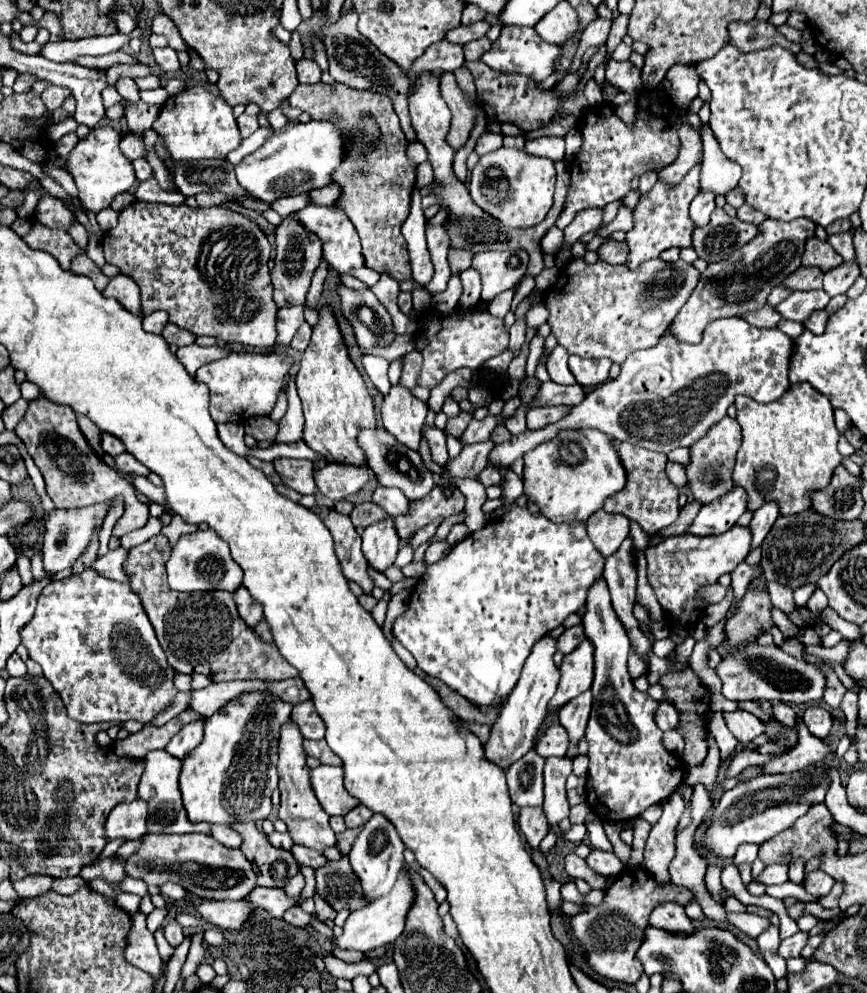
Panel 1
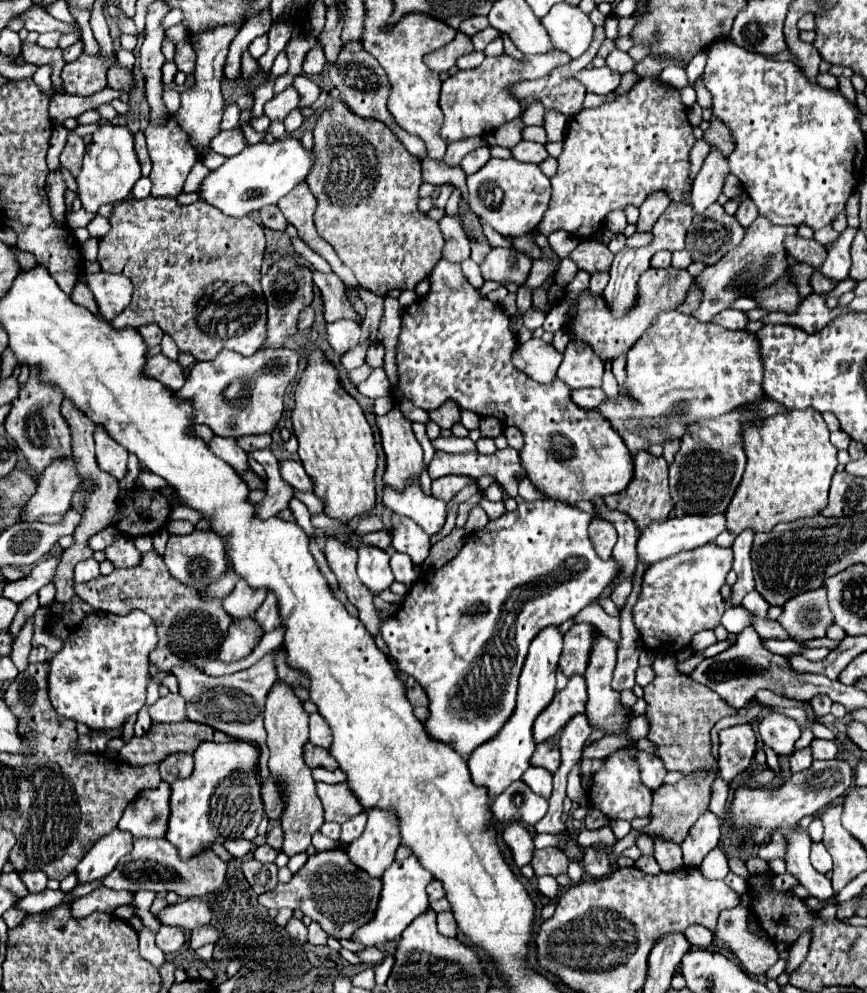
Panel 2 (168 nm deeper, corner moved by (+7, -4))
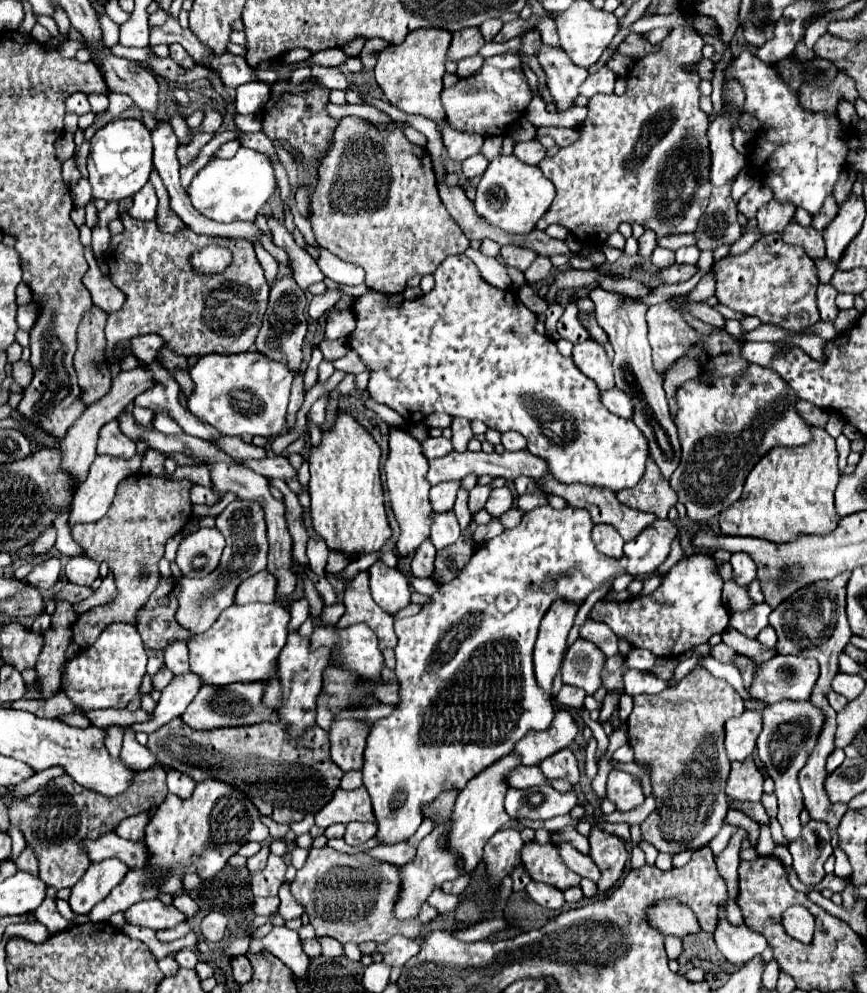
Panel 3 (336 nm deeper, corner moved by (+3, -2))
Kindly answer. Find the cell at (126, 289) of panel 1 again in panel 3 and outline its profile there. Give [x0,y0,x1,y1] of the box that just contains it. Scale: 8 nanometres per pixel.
[84,247,125,313]

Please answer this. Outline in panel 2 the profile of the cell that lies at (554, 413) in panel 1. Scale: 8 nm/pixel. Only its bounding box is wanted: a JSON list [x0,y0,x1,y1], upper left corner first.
[503,427,523,451]

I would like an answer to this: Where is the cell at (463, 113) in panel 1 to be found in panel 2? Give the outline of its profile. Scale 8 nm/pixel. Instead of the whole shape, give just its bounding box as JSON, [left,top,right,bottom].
[439,49,571,143]

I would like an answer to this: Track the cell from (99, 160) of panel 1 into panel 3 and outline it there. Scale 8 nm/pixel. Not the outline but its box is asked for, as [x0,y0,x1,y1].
[87,117,153,201]

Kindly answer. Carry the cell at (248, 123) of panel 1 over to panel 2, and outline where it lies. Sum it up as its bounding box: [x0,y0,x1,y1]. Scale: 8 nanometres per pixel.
[213,127,245,157]

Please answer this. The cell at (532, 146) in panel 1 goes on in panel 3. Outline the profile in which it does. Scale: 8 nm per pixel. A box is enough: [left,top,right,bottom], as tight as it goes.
[513,141,545,165]

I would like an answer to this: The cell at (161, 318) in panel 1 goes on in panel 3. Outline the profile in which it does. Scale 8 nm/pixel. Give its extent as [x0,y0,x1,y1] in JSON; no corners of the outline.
[131,335,163,365]

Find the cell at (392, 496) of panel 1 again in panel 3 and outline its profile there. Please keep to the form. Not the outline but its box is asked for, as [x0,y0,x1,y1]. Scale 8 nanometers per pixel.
[411,539,435,577]

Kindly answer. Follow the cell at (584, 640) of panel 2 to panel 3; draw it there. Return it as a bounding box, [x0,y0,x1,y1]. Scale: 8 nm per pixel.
[563,639,605,695]

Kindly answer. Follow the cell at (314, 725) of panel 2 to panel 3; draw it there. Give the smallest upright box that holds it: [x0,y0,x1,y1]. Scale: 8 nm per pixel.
[329,719,369,773]

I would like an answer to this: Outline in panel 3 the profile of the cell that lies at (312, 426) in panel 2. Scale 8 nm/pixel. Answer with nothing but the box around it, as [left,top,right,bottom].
[311,413,391,557]

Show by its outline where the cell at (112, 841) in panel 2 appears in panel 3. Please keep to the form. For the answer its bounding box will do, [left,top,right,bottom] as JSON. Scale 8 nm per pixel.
[69,859,129,915]

